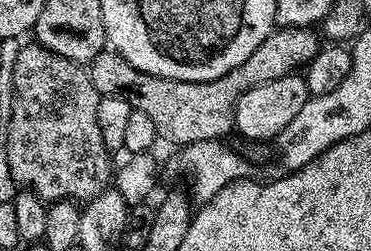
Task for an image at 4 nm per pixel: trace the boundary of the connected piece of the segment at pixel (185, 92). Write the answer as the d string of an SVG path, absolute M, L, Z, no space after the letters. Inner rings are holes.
M280 27L250 55L238 63L234 71L226 71L218 79L209 81L175 81L173 77L155 77L130 67L115 51L105 51L90 63L94 87L105 97L125 97L133 109L143 111L154 122L156 136L161 142L169 141L175 147L188 146L199 140L221 140L233 132L236 124L236 104L250 87L271 83L282 75L303 70L318 55L322 37L312 27ZM317 33L317 34L316 34Z

